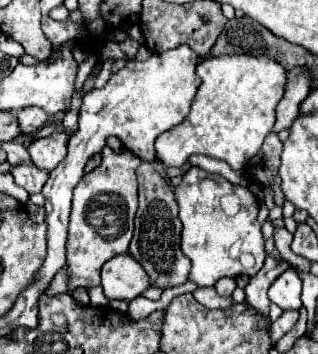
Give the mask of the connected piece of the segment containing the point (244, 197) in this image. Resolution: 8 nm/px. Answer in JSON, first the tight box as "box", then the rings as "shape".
{"box":[176,167,266,287],"shape":[[[190,167],[186,173],[184,173],[184,179],[182,179],[182,183],[176,187],[176,201],[178,201],[178,207],[180,207],[180,221],[182,221],[182,225],[184,225],[184,229],[182,229],[182,251],[184,251],[184,255],[188,255],[190,257],[190,261],[192,261],[192,269],[190,269],[190,275],[188,275],[188,279],[192,281],[192,283],[196,283],[198,287],[214,287],[214,283],[218,281],[218,279],[222,279],[222,277],[238,277],[238,275],[256,275],[258,271],[260,271],[260,267],[262,267],[262,263],[264,263],[264,259],[266,259],[266,251],[264,251],[264,241],[262,241],[262,227],[258,225],[258,221],[256,221],[256,215],[258,215],[258,199],[256,199],[256,195],[248,189],[248,187],[244,187],[244,185],[232,185],[230,181],[226,181],[222,175],[216,175],[216,179],[214,179],[214,175],[210,175],[210,173],[206,173],[204,169],[200,169],[200,167]]]}

